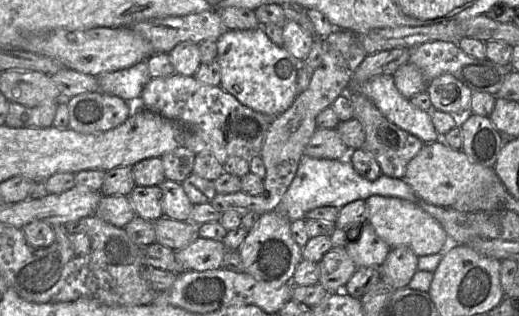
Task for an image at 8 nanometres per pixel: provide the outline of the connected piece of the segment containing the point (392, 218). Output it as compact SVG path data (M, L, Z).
M374 195L366 200L368 222L376 234L391 248L405 246L417 256L444 252L450 245L450 238L440 223L416 204L398 197Z

